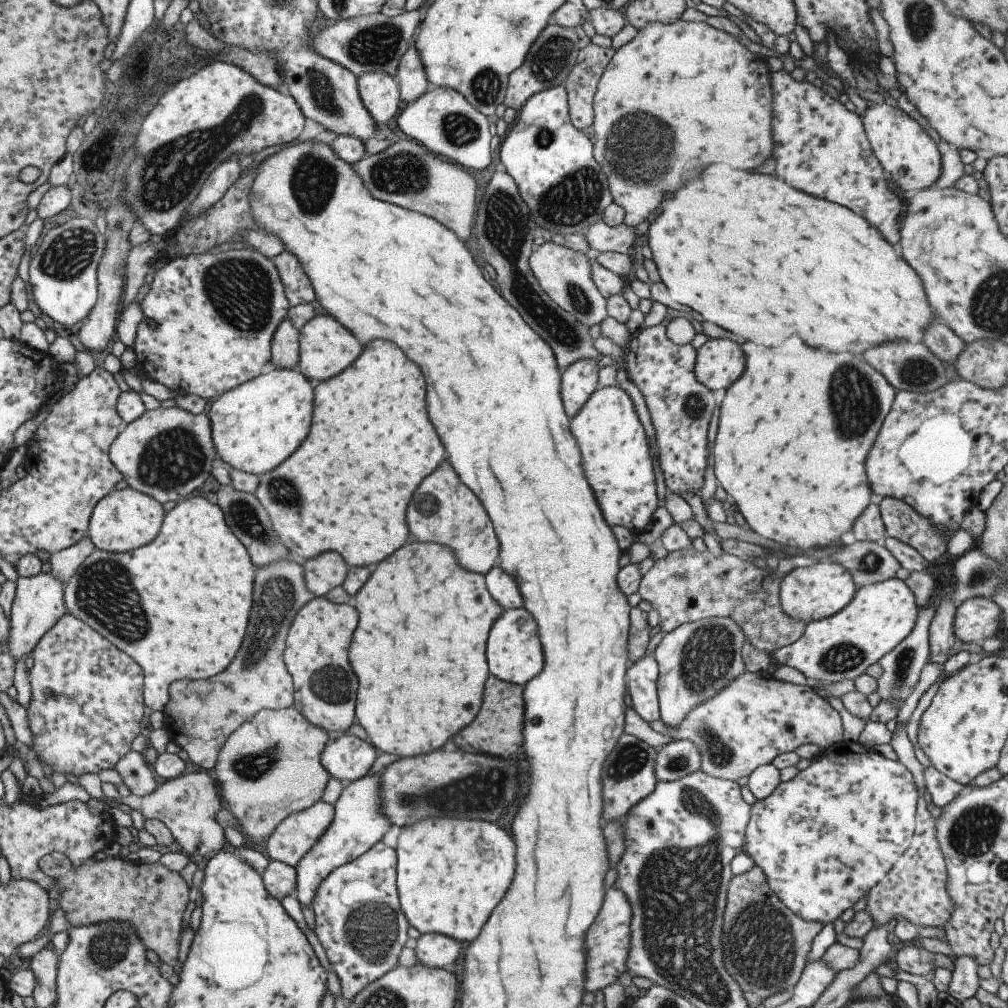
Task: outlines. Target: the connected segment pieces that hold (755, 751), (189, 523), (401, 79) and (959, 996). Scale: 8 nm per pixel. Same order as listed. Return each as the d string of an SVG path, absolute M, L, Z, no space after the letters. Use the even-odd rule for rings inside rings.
M752 671L743 672L716 696L707 698L705 702L689 710L677 728L667 728L660 720L648 725L655 732L668 736L672 740L681 739L693 742L699 752L699 771L711 777L729 781L735 781L744 776L749 777L755 768L770 764L775 756L792 752L800 745L815 744L825 750L843 742L842 721L837 712L827 701L815 695L809 686L780 682L768 674Z
M189 496L183 502L176 504L172 510L165 512L159 533L150 544L125 553L107 553L94 549L77 570L71 574L69 582L64 584L64 606L67 613L95 630L97 634L105 638L114 648L129 656L141 668L144 677L142 702L152 711L162 712L163 708L169 703L168 689L174 681L207 679L216 676L217 672L229 667L229 662L233 660L233 656L236 656L237 650L241 646L241 640L245 636L251 603L253 602L252 590L255 569L247 550L239 542L239 539L235 538L235 535L229 531L228 525L225 524L222 511L201 496Z
M412 43L401 55L394 78L398 86L399 98L406 104L417 100L429 88L423 64Z
M973 956L956 958L946 992L953 1000L961 1003L965 998L973 996L978 988L977 966Z

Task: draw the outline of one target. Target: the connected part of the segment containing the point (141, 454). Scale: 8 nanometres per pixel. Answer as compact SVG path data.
M179 407L147 410L117 433L108 458L127 487L163 502L177 502L195 492L210 475L216 456L205 413L192 414Z

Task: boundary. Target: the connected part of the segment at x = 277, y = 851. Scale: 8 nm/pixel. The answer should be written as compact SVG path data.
M319 799L309 808L286 816L265 840L267 856L294 867L327 830L333 812L331 804Z

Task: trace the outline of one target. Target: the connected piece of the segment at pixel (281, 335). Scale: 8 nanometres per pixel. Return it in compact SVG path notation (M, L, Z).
M287 320L281 321L277 326L270 342L270 358L269 362L277 366L277 370L295 370L299 343L299 331L291 326L291 322Z

